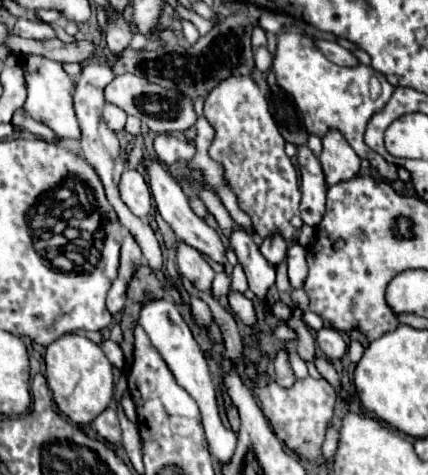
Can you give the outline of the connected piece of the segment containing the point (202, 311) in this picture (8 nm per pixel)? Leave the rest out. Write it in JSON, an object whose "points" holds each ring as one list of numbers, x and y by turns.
{"points":[[190,298,188,306,190,306,190,312,192,312,194,320,208,330,210,324,212,324,212,320,214,320,214,318,212,318,212,312,210,312,210,308,208,308,208,304,206,304,204,300,200,300,200,298]]}

